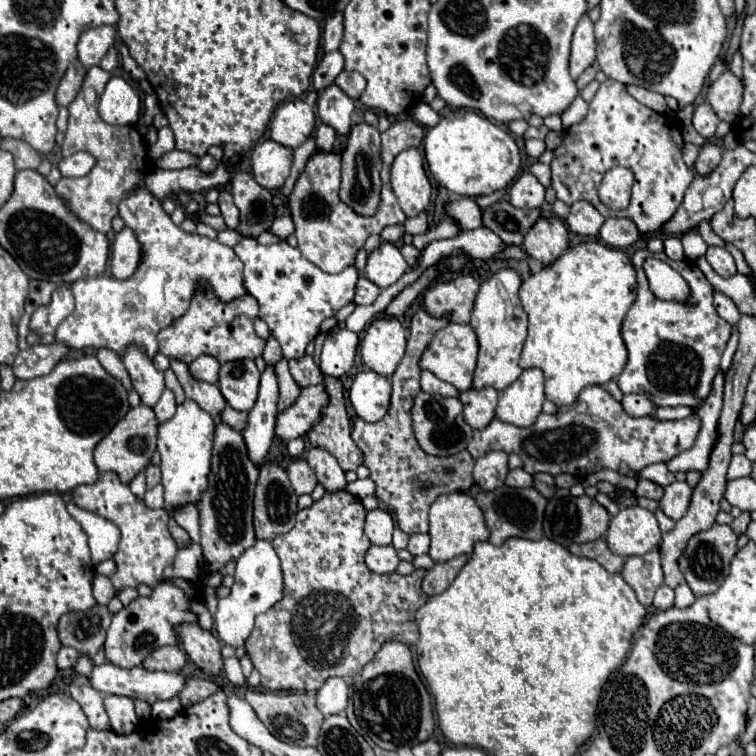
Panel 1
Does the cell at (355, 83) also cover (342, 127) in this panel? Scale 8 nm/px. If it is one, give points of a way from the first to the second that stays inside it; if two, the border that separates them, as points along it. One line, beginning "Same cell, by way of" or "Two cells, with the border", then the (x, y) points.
Two cells, with the border (334, 83), (337, 87), (340, 87), (346, 94), (348, 94), (350, 98), (353, 98), (353, 101), (357, 102)

